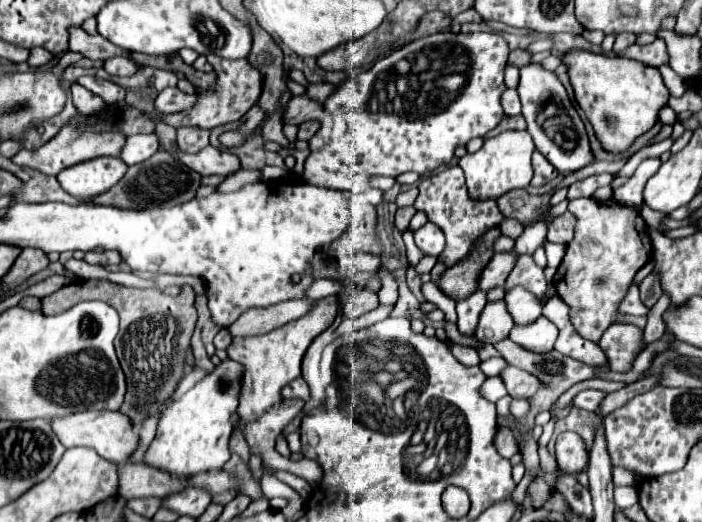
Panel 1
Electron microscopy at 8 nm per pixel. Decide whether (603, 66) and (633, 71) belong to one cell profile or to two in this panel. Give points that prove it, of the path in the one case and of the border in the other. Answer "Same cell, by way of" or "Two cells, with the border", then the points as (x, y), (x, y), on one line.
Same cell, by way of (618, 72)

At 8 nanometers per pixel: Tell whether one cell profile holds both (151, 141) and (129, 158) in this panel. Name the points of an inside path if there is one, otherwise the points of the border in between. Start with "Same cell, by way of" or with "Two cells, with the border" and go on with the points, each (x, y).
Same cell, by way of (138, 146)

